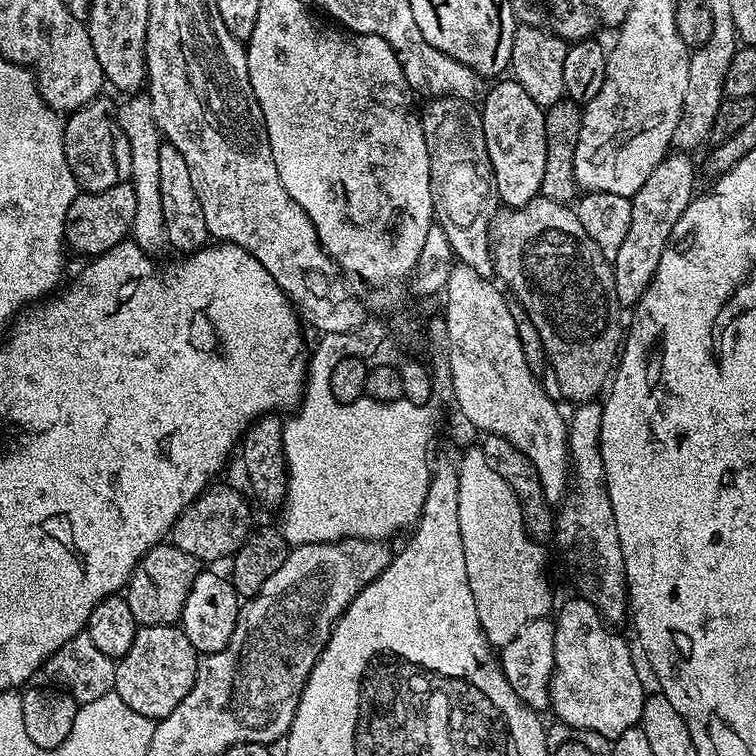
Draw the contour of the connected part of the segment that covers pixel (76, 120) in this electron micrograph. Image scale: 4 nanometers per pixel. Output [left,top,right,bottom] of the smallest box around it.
[63,99,122,192]

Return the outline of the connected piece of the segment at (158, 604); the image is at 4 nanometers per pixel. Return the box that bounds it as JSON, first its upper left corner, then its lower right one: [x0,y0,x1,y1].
[126,542,201,625]

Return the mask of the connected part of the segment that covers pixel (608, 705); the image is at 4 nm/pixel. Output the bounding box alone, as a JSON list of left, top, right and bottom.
[548,594,646,738]

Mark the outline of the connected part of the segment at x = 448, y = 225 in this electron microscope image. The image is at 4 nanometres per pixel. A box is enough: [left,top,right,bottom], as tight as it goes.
[419,98,498,278]

